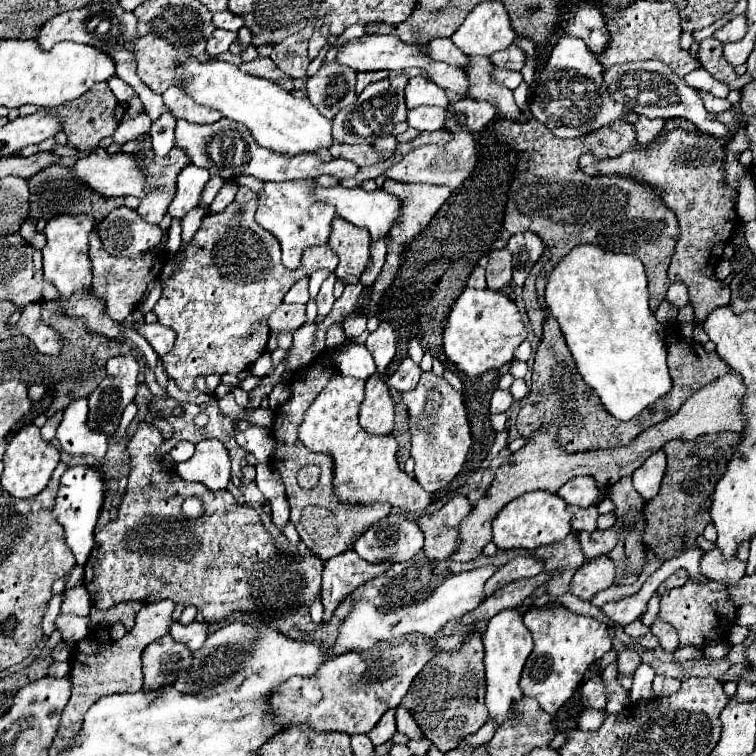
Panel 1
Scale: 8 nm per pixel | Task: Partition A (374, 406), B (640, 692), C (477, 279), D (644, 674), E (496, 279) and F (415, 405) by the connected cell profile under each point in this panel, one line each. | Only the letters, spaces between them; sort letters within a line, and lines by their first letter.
A
B D
C
E
F

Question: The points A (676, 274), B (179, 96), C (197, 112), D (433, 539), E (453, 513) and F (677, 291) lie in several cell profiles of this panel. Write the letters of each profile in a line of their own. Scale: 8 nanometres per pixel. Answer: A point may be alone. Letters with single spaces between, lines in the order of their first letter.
A
B C
D E
F

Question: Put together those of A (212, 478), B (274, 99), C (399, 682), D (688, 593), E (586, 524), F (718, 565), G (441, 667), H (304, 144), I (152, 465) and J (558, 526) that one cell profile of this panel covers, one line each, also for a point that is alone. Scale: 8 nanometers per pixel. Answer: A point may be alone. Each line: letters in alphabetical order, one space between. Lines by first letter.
A
B H
C
D
E
F
G
I
J

